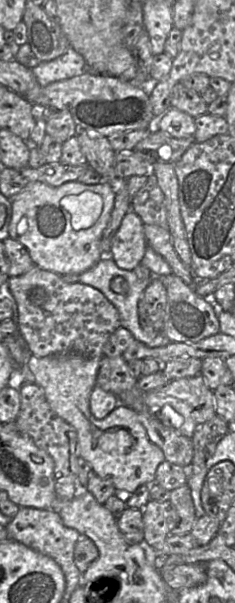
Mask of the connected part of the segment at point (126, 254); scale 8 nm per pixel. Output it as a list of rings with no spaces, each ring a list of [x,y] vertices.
[[[131,209],[122,219],[113,237],[111,257],[119,268],[131,271],[140,264],[146,247],[144,223]]]

